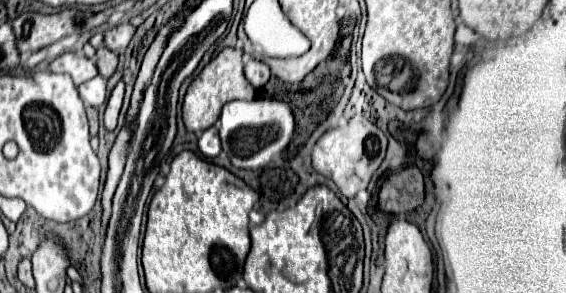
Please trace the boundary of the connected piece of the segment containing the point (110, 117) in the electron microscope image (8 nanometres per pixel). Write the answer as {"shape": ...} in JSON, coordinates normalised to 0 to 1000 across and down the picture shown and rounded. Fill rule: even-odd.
{"shape":[[[210,280],[203,294],[203,307],[196,314],[196,334],[189,348],[189,369],[186,369],[186,396],[182,396],[182,416],[186,416],[186,437],[189,451],[200,451],[203,430],[207,430],[207,403],[210,403],[210,375],[214,375],[214,355],[217,355],[217,280]]]}

